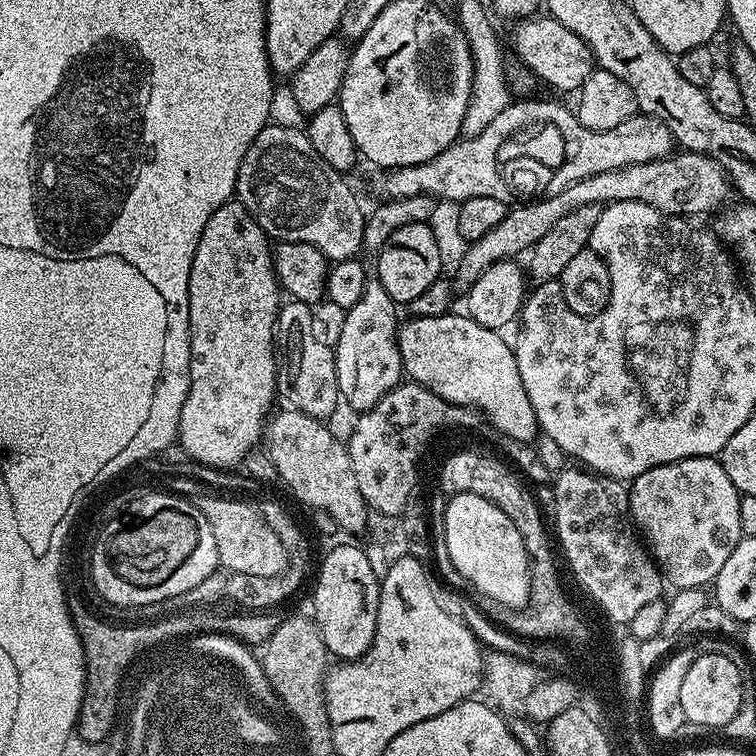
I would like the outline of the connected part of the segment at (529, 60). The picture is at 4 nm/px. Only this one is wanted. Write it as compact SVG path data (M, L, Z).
M533 14L515 21L516 29L512 32L512 44L516 47L519 63L531 72L537 81L549 84L560 92L575 93L584 85L586 78L594 70L592 52L578 34L566 30L549 14Z

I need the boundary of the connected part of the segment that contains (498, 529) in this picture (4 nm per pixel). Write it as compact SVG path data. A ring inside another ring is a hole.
M462 494L448 496L448 505L444 508L444 548L456 567L456 572L464 580L469 580L476 592L481 596L489 596L497 602L505 603L512 609L526 609L531 598L531 566L528 561L526 546L523 545L522 534L518 534L518 526L494 506L494 502L486 502L486 498L478 498L478 494Z

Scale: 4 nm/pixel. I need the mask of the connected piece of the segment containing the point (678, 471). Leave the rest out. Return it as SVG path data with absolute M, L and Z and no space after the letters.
M711 456L686 458L666 466L654 466L654 470L646 470L646 474L631 481L628 507L632 519L642 533L663 579L673 589L703 589L706 584L711 585L715 581L718 570L722 570L726 558L730 558L734 546L738 546L742 538L738 522L740 497L740 491L734 486L734 482L730 482L726 470L722 470L719 459Z

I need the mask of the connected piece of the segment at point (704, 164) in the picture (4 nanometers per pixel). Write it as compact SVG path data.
M680 150L654 162L638 162L634 166L606 170L606 174L594 174L566 186L562 194L554 194L548 200L520 202L515 205L517 208L509 207L506 218L502 218L494 230L465 247L468 249L460 264L460 276L464 282L477 280L494 261L519 257L519 252L527 253L538 241L546 238L547 232L554 230L554 225L562 222L566 214L574 214L574 210L582 210L582 206L642 202L646 206L654 206L654 210L666 216L696 218L692 216L704 216L707 212L719 213L729 203L728 195L733 195L733 192L724 167L714 158L697 152Z

